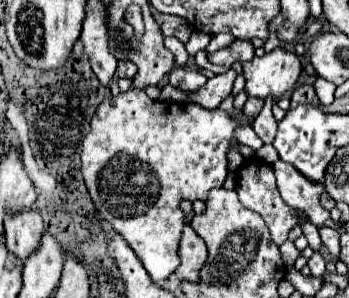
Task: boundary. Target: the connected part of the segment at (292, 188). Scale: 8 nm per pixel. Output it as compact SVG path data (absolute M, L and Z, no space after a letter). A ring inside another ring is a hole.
M277 160L273 164L277 186L281 192L281 198L295 210L303 212L311 224L317 228L333 226L333 220L329 218L329 210L321 208L319 194L323 194L323 186L315 186L313 182L307 182L307 178L301 178L301 174L283 160Z

